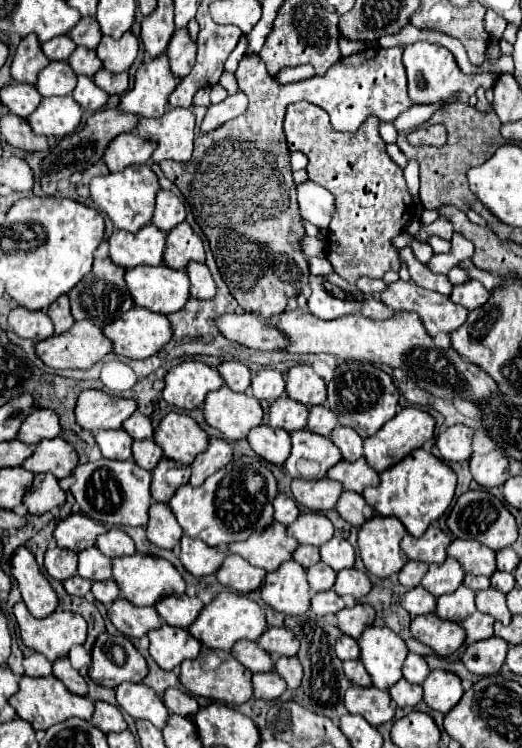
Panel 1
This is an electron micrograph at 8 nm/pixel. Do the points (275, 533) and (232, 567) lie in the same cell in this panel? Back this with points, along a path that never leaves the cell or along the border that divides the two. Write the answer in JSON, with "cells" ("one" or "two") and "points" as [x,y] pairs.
{"cells":"two","points":[[229,552],[242,555],[251,565],[260,567],[267,572]]}

